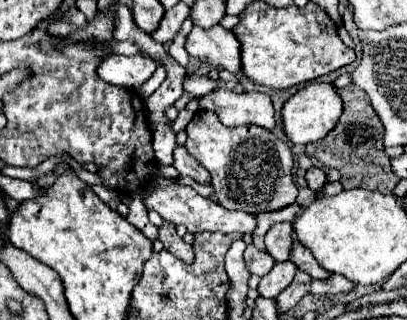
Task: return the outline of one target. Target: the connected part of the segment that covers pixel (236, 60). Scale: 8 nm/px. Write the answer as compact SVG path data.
M220 25L212 29L194 27L186 37L186 51L208 63L214 69L226 69L234 75L242 75L242 59L240 59L240 43L236 35Z

